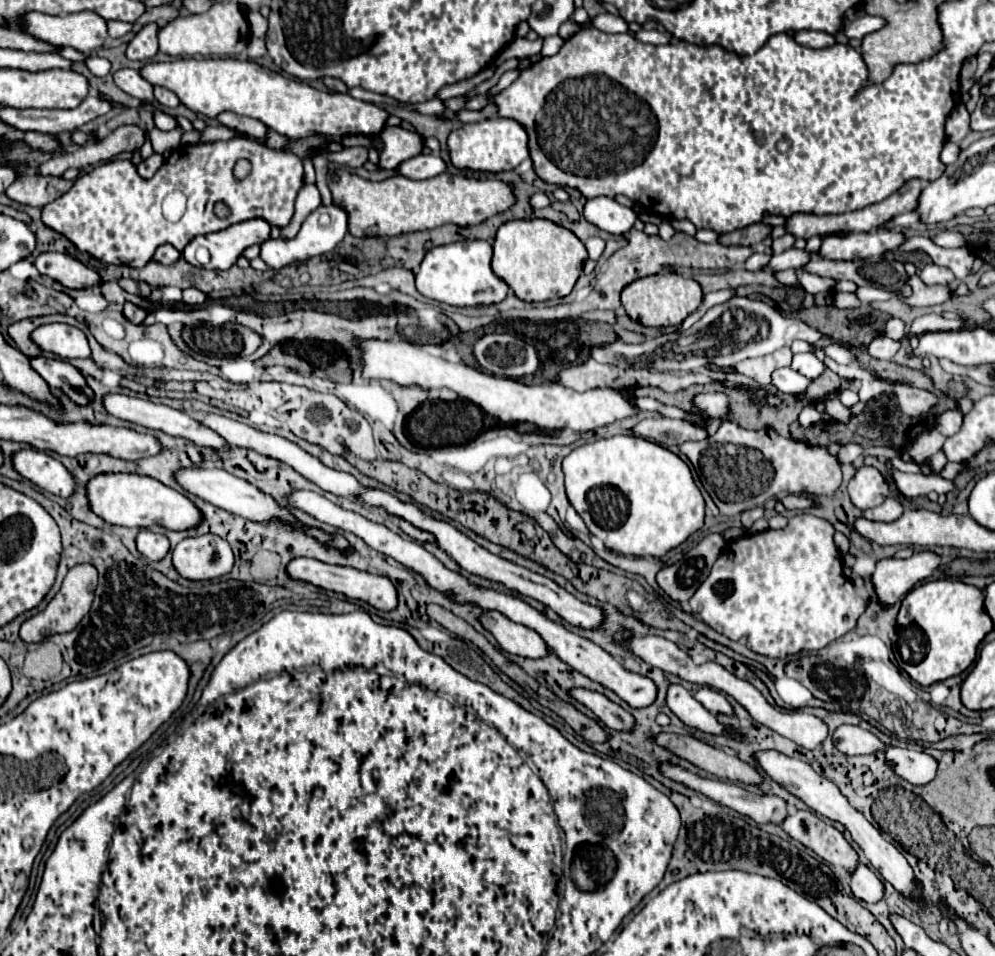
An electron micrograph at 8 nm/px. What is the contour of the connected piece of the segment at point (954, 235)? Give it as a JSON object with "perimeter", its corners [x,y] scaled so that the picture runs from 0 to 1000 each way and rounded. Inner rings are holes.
{"perimeter":[[[944,242],[942,246],[936,248],[936,252],[944,258],[964,258],[970,256],[970,248],[962,242]]]}

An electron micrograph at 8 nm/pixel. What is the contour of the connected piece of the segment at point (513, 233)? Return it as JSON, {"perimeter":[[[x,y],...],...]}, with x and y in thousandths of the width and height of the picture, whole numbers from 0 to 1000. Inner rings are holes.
{"perimeter":[[[518,229],[499,240],[493,279],[522,313],[546,317],[572,309],[588,273],[590,260],[572,240],[550,229]]]}

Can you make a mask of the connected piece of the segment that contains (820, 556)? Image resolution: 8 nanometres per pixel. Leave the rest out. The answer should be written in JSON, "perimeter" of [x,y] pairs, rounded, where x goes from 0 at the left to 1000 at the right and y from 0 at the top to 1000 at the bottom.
{"perimeter":[[[807,537],[797,539],[793,549],[785,555],[771,553],[733,566],[713,604],[692,629],[696,643],[737,671],[751,666],[753,679],[769,687],[789,687],[807,679],[827,679],[837,668],[855,660],[861,645],[869,639],[869,629],[859,620],[855,608],[845,601],[845,581],[839,574],[837,558],[839,553],[833,545]]]}

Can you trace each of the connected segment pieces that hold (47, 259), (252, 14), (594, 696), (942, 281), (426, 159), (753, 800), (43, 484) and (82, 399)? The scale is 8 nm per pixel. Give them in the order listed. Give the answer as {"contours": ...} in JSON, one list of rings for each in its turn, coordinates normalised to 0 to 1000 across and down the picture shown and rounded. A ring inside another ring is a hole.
{"contours":[[[[41,265],[35,271],[35,279],[41,288],[47,288],[69,302],[87,302],[99,298],[102,294],[93,281],[87,281],[81,273],[69,269],[67,265]]],[[[250,12],[248,14],[248,24],[250,24],[253,39],[266,39],[266,35],[268,35],[268,19],[264,18],[260,12]]],[[[578,719],[572,723],[574,729],[582,735],[586,735],[590,742],[594,742],[602,754],[606,754],[612,763],[618,765],[630,765],[636,760],[636,750],[634,746],[630,746],[624,737],[612,733],[606,725],[600,723],[592,723],[592,721],[584,721]]],[[[940,275],[930,277],[928,283],[924,286],[924,290],[928,292],[930,298],[954,298],[954,296],[960,292],[960,288],[956,286],[956,281],[944,279],[944,277],[940,277]]],[[[417,162],[399,173],[397,181],[411,187],[431,187],[447,179],[447,168],[441,162]]],[[[664,800],[664,809],[668,813],[672,813],[672,815],[676,815],[676,817],[682,817],[682,819],[686,819],[686,821],[690,821],[690,823],[707,829],[707,832],[711,832],[713,836],[717,836],[723,842],[729,842],[729,844],[733,844],[733,846],[737,846],[737,848],[741,848],[745,853],[755,855],[759,861],[785,863],[791,857],[791,840],[781,832],[761,832],[761,829],[749,827],[747,823],[743,823],[739,819],[729,819],[729,817],[723,817],[723,815],[705,815],[703,811],[692,809],[692,806],[688,806],[686,802],[680,802],[680,800]]],[[[23,470],[13,476],[13,484],[15,484],[15,491],[25,501],[35,505],[43,514],[49,514],[63,522],[69,522],[75,516],[77,503],[73,495],[61,482],[53,480],[45,472]]],[[[35,373],[31,376],[31,384],[49,401],[49,405],[59,407],[75,424],[89,424],[93,409],[85,394],[67,378]]]]}

